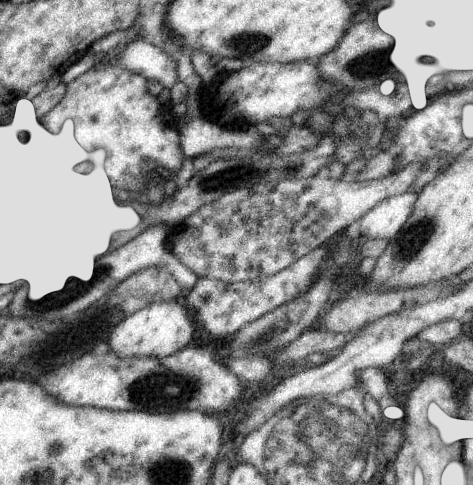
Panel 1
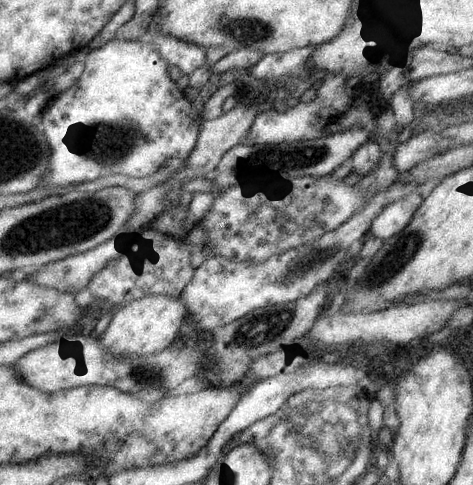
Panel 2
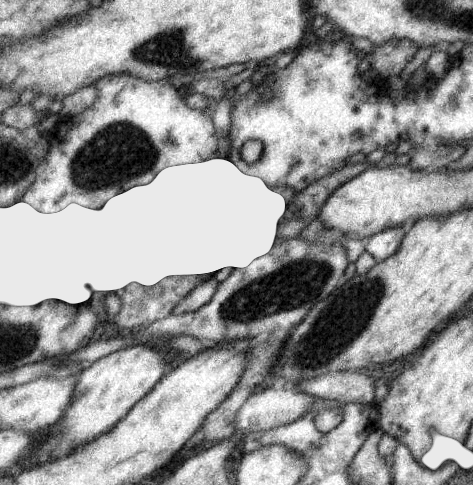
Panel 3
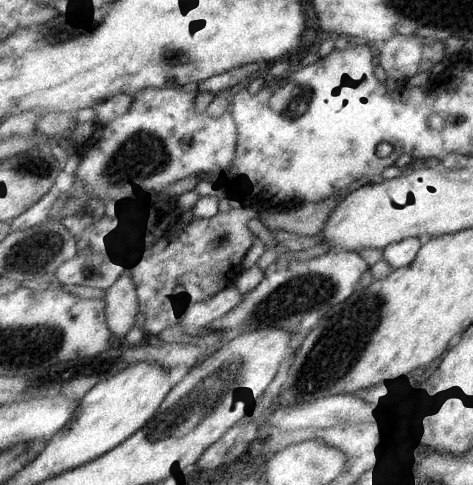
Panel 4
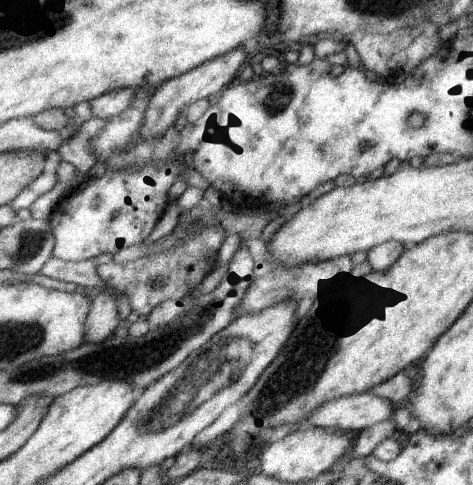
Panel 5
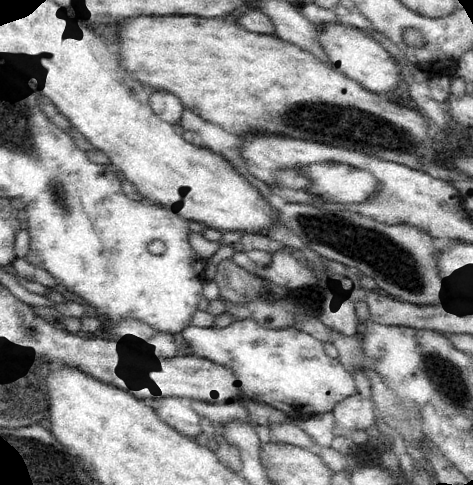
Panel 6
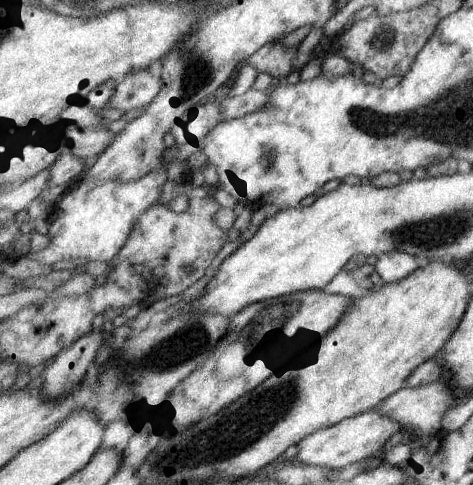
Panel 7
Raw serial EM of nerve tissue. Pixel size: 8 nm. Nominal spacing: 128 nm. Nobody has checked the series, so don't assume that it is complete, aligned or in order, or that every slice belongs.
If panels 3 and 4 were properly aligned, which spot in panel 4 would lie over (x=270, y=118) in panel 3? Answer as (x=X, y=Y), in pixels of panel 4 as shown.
(x=288, y=122)

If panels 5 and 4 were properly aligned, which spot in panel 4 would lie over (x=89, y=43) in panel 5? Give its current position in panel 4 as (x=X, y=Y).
(x=107, y=48)

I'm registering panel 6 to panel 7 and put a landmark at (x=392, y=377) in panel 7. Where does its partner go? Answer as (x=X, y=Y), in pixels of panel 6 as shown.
(x=263, y=39)

